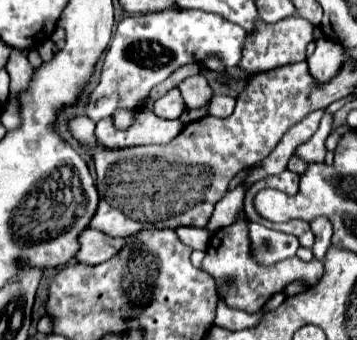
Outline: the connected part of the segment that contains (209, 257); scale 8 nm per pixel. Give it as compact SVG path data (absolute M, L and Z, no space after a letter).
M239 213L239 219L219 231L213 233L203 265L201 269L211 273L217 283L219 283L219 293L223 295L225 303L233 309L243 309L247 313L255 313L259 311L267 299L273 293L281 293L283 287L295 279L305 279L309 285L315 285L319 281L319 277L323 275L323 263L321 261L301 261L299 257L289 257L283 261L277 261L275 265L261 265L253 259L251 255L251 239L247 233L247 225L249 219L245 217L245 213Z

